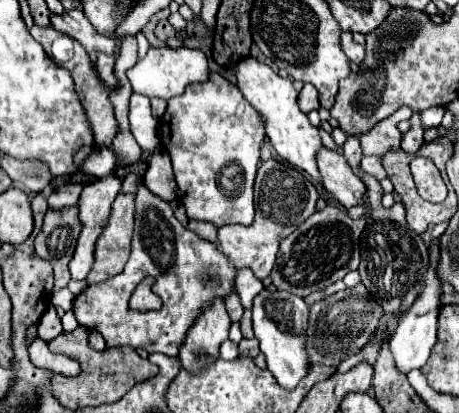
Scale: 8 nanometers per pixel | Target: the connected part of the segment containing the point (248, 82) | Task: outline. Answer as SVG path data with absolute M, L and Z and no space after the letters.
M248 56L248 60L240 60L240 64L236 64L234 68L234 74L238 78L240 92L260 114L266 128L266 136L272 140L272 146L276 148L278 156L288 164L306 170L314 180L320 182L320 172L316 166L316 156L322 148L320 132L316 126L310 124L308 116L298 108L298 92L294 90L292 80L274 72L272 68L268 68L266 64L258 62L252 56Z

